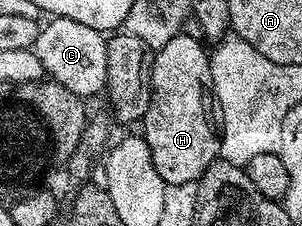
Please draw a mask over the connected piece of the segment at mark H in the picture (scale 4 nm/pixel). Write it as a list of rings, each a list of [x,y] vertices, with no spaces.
[[[187,31],[180,32],[178,36],[169,39],[169,43],[154,50],[151,63],[151,102],[149,111],[143,116],[143,138],[148,143],[153,165],[166,186],[198,181],[214,161],[220,160],[221,125],[217,120],[211,59],[208,50],[203,50],[204,42],[198,36],[195,37],[190,37]]]

